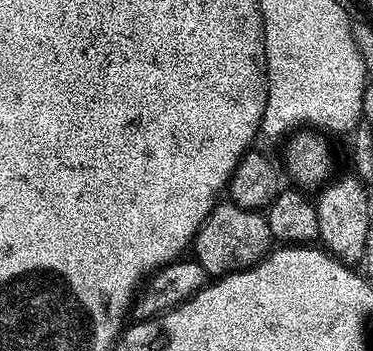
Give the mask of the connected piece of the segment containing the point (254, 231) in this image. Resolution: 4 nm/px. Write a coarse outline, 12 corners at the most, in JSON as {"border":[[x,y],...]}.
{"border":[[219,201],[195,234],[208,276],[260,263],[272,247],[263,211]]}

